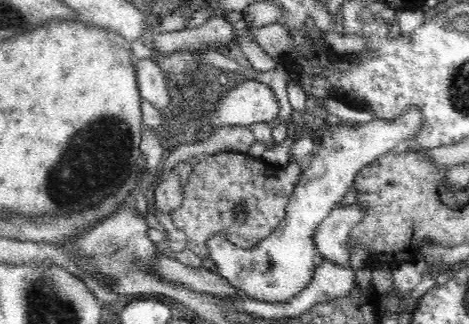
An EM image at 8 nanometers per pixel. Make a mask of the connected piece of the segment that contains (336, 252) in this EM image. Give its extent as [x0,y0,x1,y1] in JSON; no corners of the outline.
[314,204,368,268]

